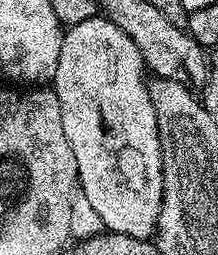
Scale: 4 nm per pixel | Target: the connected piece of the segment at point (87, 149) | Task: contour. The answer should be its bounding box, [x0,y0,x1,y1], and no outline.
[53,16,163,239]

